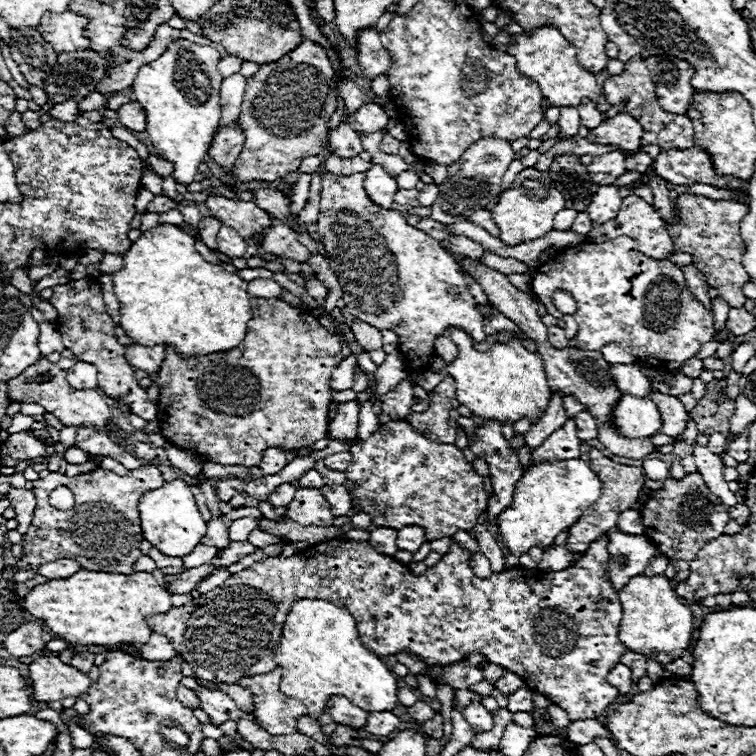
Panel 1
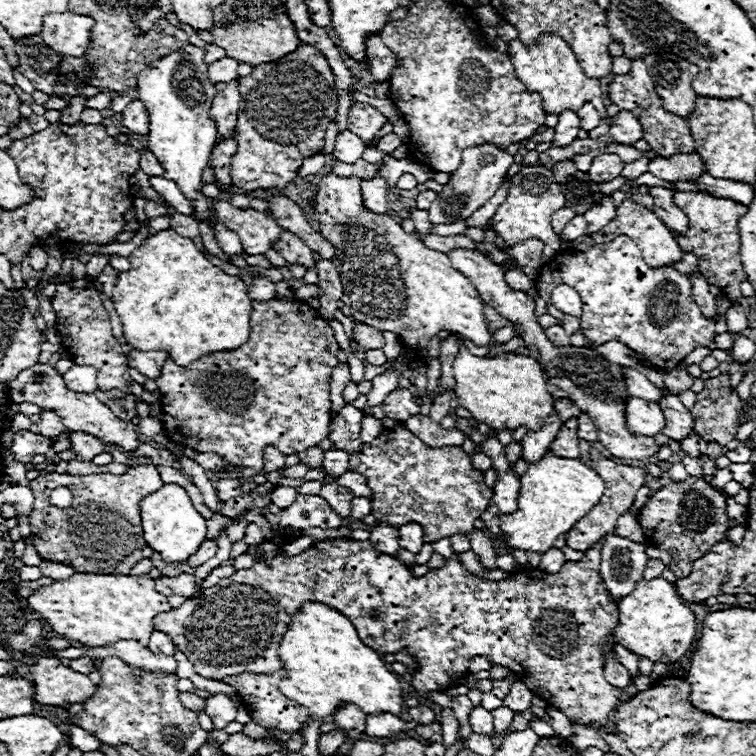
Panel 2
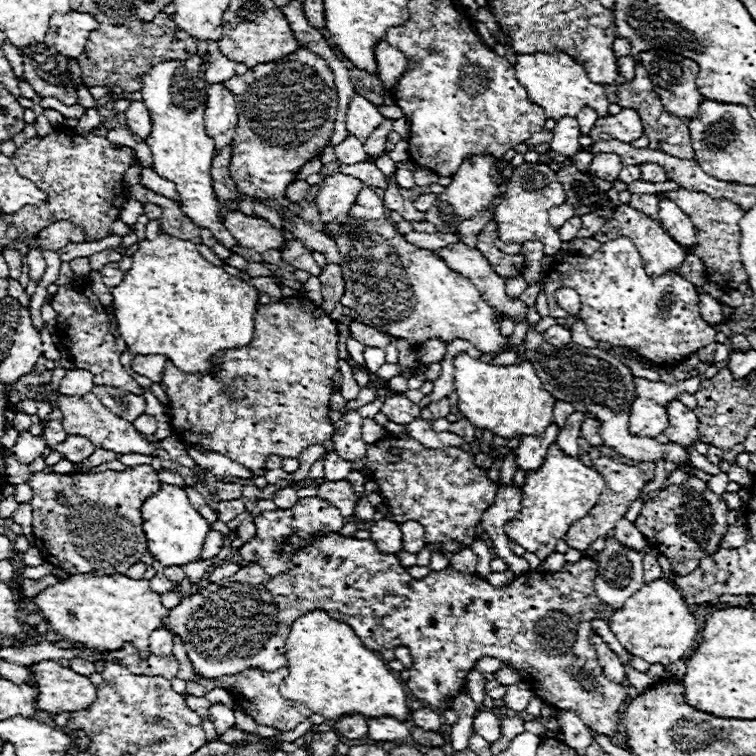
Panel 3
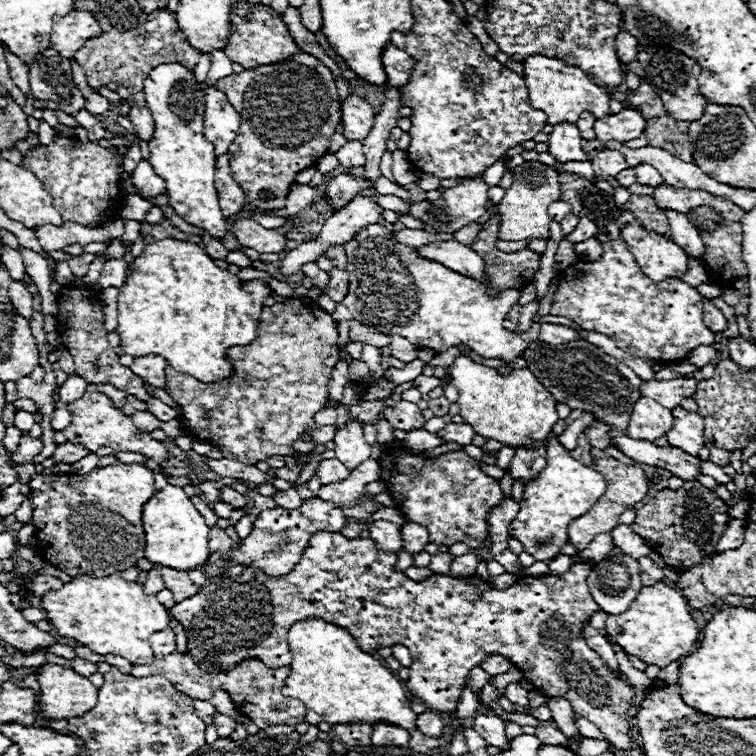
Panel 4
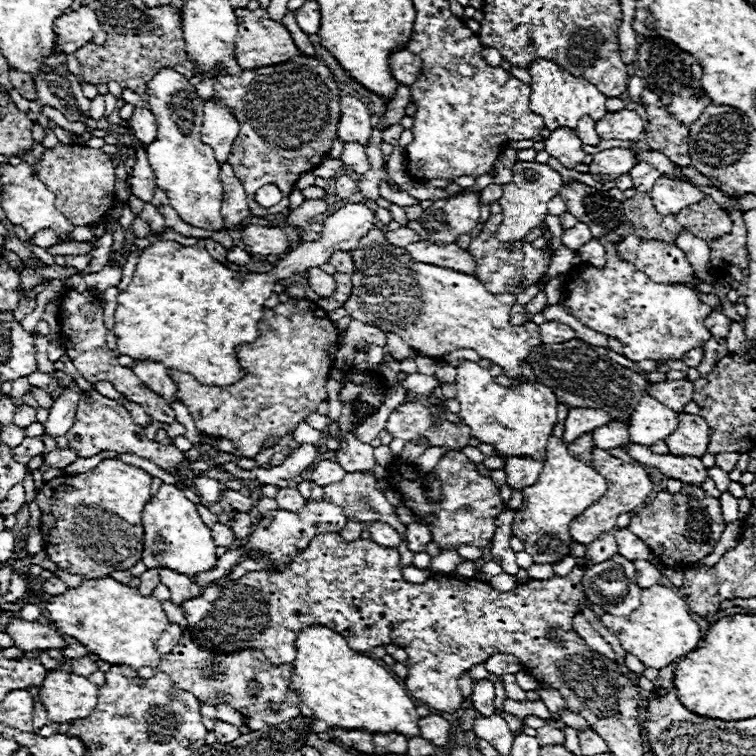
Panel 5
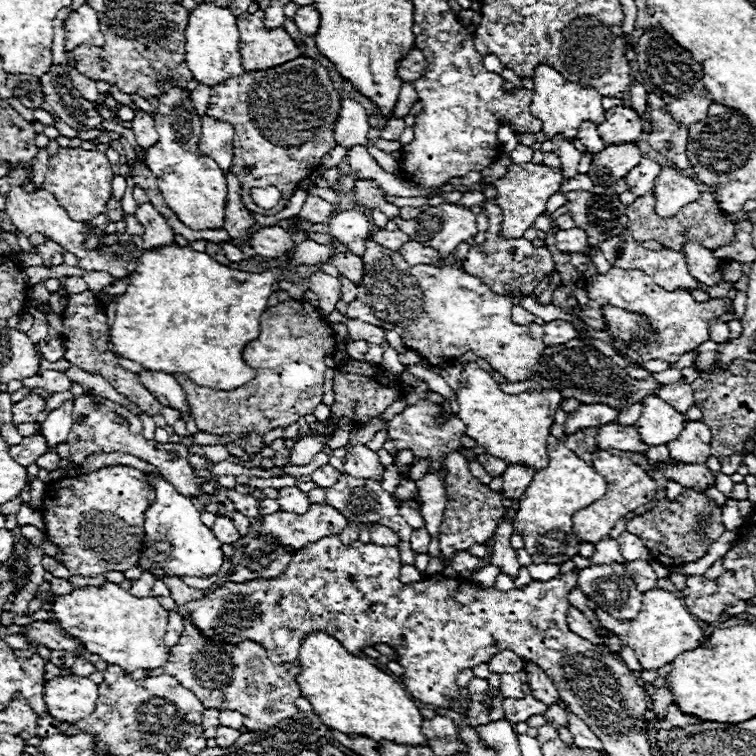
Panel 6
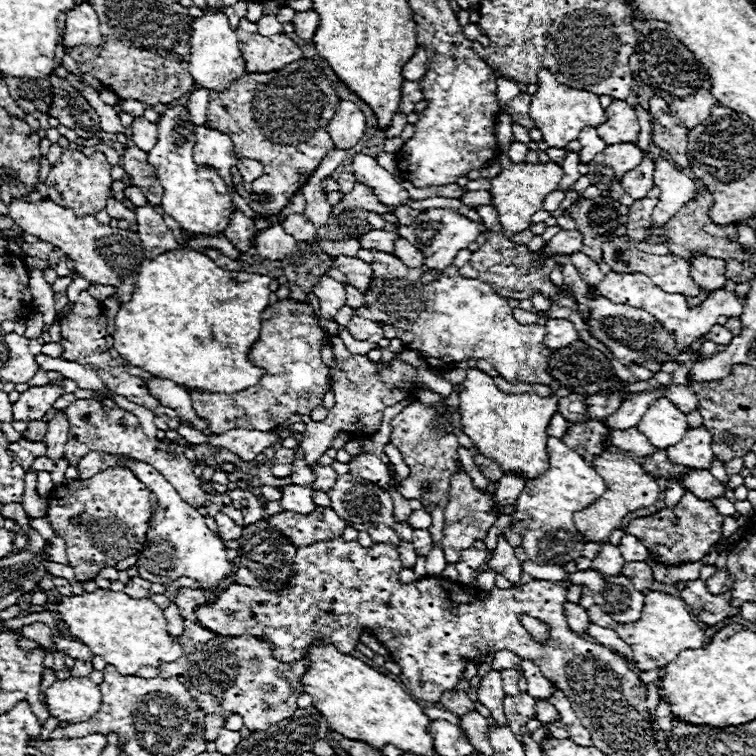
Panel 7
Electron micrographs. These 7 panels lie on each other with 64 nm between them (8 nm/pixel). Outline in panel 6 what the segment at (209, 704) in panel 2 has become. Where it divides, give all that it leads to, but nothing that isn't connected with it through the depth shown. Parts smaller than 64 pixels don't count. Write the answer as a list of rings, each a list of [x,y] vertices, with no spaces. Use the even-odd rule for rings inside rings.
[[[220,726],[218,732],[216,732],[216,744],[226,748],[226,746],[232,746],[236,740],[240,738],[240,730],[234,730],[234,728],[226,728],[226,726]]]

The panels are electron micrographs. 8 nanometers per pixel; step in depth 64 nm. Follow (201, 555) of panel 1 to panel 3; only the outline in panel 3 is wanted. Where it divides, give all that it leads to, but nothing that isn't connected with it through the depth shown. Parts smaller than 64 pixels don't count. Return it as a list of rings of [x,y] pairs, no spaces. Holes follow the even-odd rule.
[[[210,530],[210,532],[208,532],[208,538],[206,538],[206,542],[204,542],[202,558],[204,558],[204,560],[206,560],[206,558],[214,558],[214,556],[222,550],[222,546],[224,546],[226,542],[230,544],[230,542],[232,542],[232,538],[230,538],[230,536],[224,536],[222,532]]]

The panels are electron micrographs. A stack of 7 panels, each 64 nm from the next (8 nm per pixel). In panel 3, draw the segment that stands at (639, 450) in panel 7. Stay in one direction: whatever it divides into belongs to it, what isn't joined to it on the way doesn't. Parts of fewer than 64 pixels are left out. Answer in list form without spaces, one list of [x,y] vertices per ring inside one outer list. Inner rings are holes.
[[[586,418],[584,424],[582,424],[582,430],[580,430],[580,436],[586,438],[592,446],[602,446],[604,440],[602,440],[602,436],[598,434],[598,428],[600,428],[600,422],[596,422],[596,420],[592,420],[592,418]]]

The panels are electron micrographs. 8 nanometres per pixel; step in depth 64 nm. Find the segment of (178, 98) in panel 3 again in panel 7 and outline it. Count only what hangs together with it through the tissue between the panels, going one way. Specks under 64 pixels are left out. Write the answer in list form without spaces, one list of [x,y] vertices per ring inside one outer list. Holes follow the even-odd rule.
[[[170,104],[166,112],[160,114],[158,142],[148,152],[148,162],[156,168],[158,180],[164,188],[162,208],[172,216],[182,230],[194,234],[220,234],[226,230],[232,214],[232,200],[226,192],[222,178],[212,168],[194,164],[192,148],[196,144],[196,126],[190,122],[188,112],[182,104]]]

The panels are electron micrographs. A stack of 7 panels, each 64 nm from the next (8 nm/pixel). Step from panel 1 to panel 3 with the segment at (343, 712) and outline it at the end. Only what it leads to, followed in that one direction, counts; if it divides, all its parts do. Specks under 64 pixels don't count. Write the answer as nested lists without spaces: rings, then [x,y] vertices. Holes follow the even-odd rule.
[[[352,714],[352,716],[340,718],[334,724],[334,732],[338,732],[348,742],[356,742],[356,740],[368,738],[368,722],[360,714]]]

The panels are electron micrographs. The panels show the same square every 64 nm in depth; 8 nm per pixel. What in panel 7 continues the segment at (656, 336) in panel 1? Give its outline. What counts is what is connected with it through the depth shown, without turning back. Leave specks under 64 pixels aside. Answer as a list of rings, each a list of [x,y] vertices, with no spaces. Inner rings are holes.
[[[610,272],[606,274],[604,282],[600,282],[598,286],[594,286],[594,290],[600,296],[610,298],[616,304],[630,304],[636,308],[642,308],[646,312],[650,312],[652,316],[656,316],[662,326],[668,332],[676,334],[676,340],[680,346],[688,348],[692,342],[696,342],[700,336],[706,336],[710,332],[710,328],[716,324],[716,318],[720,316],[740,316],[746,304],[746,296],[738,296],[734,292],[728,290],[718,290],[714,296],[710,296],[704,304],[700,304],[694,310],[688,310],[686,306],[686,298],[680,294],[668,294],[664,290],[660,290],[656,284],[652,284],[652,280],[644,274],[618,274],[618,272]]]

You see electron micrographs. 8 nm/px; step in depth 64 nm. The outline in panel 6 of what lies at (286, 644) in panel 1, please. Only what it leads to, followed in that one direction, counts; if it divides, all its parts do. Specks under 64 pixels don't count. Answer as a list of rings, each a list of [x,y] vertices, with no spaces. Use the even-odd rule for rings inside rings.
[[[308,634],[300,646],[298,662],[302,672],[296,682],[302,696],[310,700],[312,710],[328,728],[348,736],[368,736],[374,742],[390,740],[402,746],[428,746],[428,738],[422,734],[424,718],[410,694],[366,658],[352,656],[344,650],[330,634]]]

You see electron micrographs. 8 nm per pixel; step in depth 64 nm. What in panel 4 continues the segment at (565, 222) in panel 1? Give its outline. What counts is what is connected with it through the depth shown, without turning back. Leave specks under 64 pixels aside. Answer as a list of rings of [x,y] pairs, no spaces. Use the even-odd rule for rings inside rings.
[[[560,200],[560,202],[552,202],[552,206],[548,208],[548,216],[550,218],[554,218],[554,220],[562,220],[564,218],[564,214],[568,214],[570,212],[570,208]]]

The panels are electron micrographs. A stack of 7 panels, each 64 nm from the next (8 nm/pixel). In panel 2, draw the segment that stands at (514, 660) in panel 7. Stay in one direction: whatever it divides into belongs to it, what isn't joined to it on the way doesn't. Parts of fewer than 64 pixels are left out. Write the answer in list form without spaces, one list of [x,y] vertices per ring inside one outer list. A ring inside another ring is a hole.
[[[476,656],[476,658],[470,660],[468,670],[470,670],[472,674],[476,674],[476,672],[480,672],[480,670],[490,670],[492,666],[494,666],[494,664],[492,664],[488,658],[484,658],[484,656]]]

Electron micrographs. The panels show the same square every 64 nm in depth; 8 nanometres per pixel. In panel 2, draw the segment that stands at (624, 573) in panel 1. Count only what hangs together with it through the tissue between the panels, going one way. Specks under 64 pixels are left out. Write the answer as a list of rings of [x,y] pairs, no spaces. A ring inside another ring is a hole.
[[[614,534],[604,536],[600,576],[614,602],[632,594],[636,582],[642,580],[648,560],[644,548],[646,544],[636,544]]]

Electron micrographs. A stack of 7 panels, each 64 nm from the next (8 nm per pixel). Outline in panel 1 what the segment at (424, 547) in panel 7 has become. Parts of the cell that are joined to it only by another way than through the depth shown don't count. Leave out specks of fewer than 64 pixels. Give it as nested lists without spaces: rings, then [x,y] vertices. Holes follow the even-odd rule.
[[[404,526],[400,532],[398,532],[398,548],[400,550],[408,550],[408,552],[416,552],[422,544],[426,542],[426,536],[424,536],[424,530],[420,530],[420,526]]]

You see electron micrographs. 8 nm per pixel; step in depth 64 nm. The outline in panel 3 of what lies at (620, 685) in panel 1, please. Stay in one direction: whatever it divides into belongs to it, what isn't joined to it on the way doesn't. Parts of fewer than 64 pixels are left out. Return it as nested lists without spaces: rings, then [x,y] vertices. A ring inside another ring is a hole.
[[[592,632],[592,646],[594,650],[598,652],[598,660],[600,660],[600,666],[604,668],[604,674],[614,680],[614,682],[624,682],[626,680],[626,672],[624,672],[624,666],[620,664],[618,656],[608,648],[608,644],[596,634]]]

